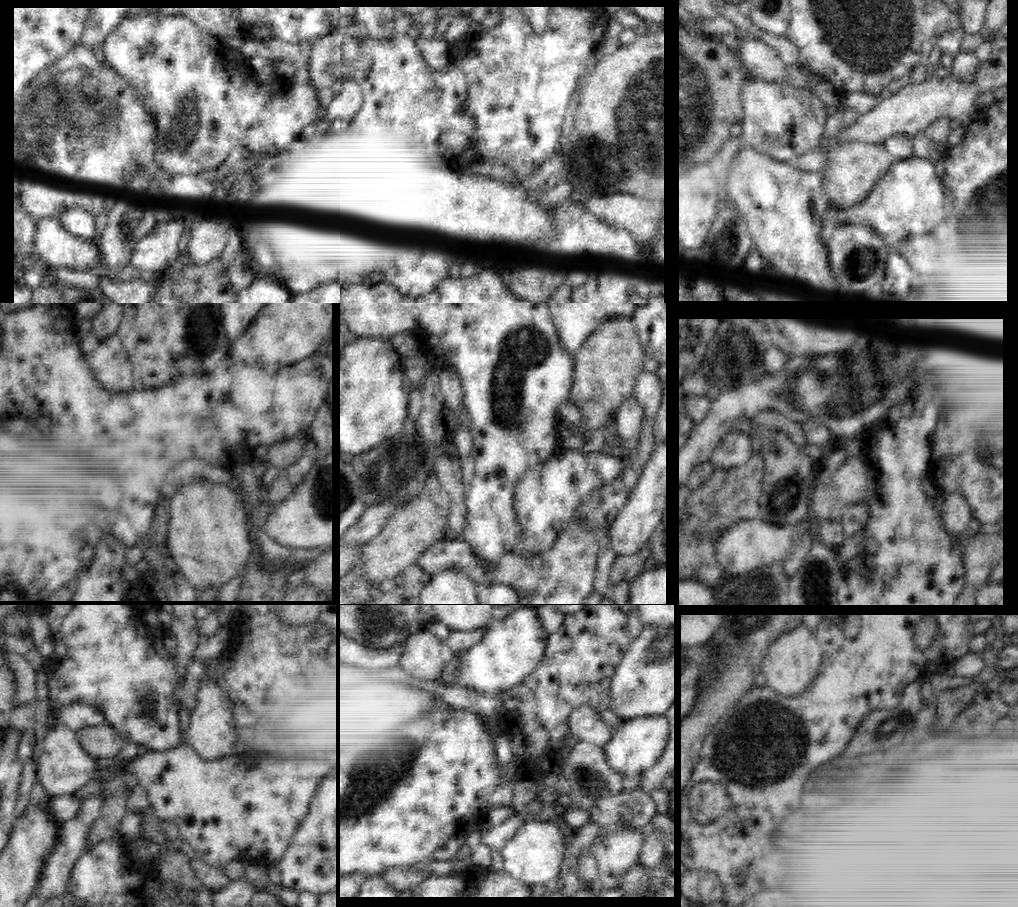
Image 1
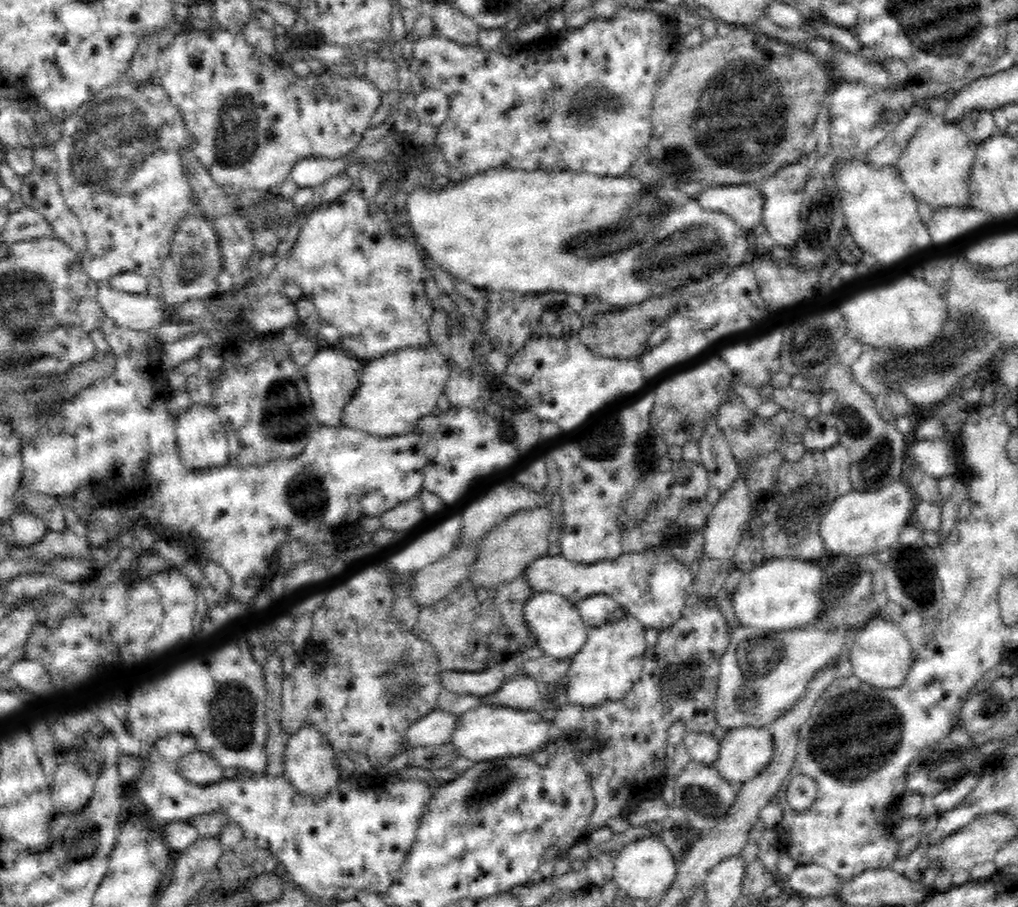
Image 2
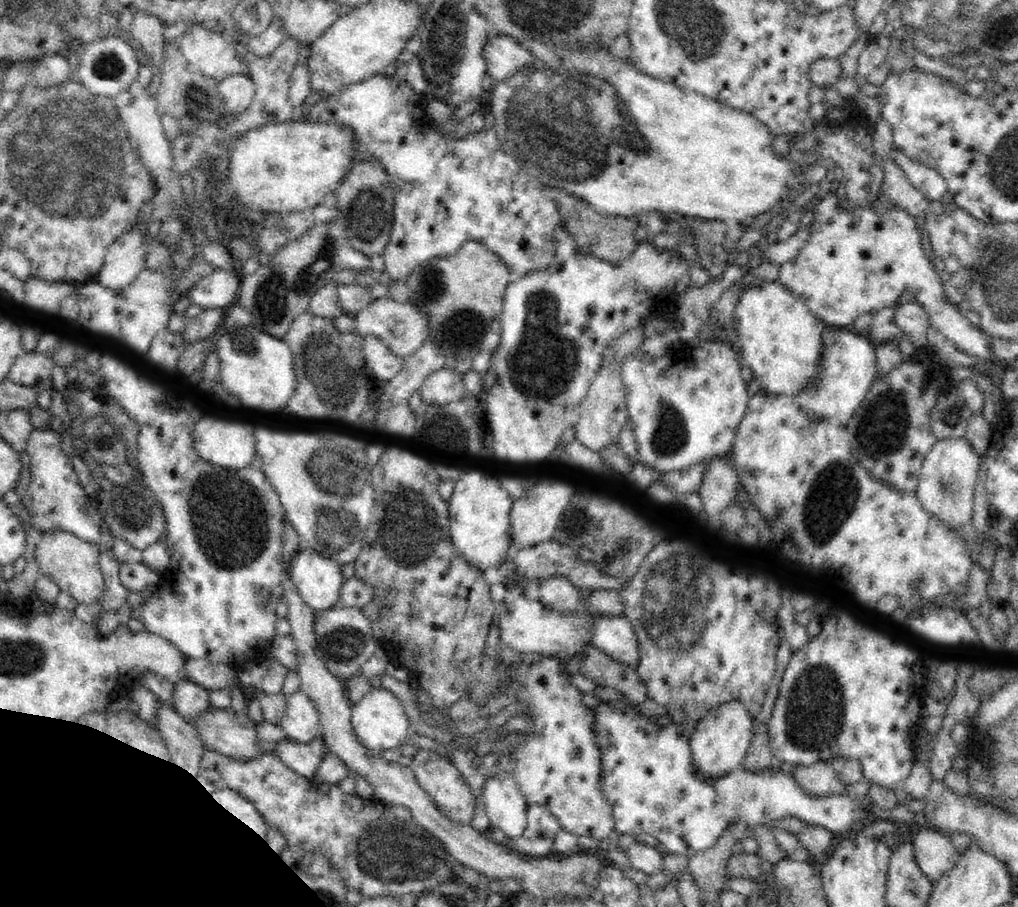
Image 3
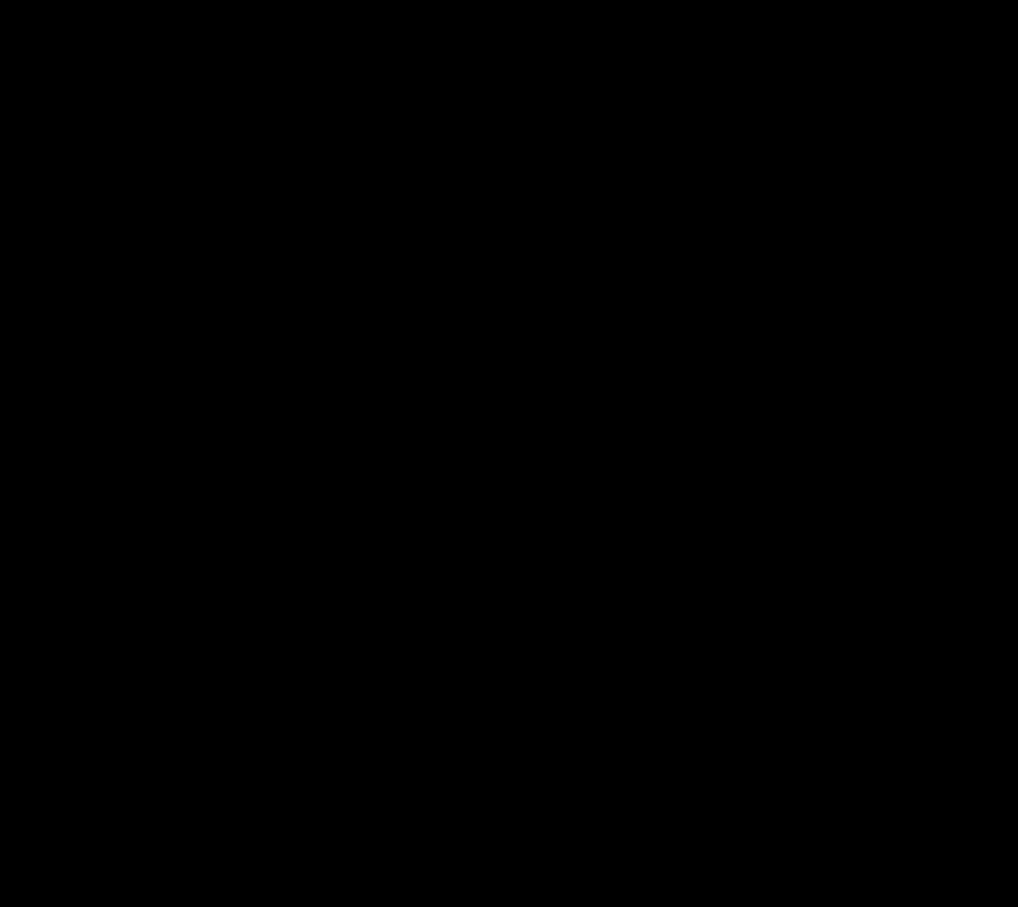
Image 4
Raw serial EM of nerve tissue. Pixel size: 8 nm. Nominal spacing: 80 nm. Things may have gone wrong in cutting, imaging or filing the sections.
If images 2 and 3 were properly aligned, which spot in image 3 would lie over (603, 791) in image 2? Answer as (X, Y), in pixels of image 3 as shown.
(445, 664)

